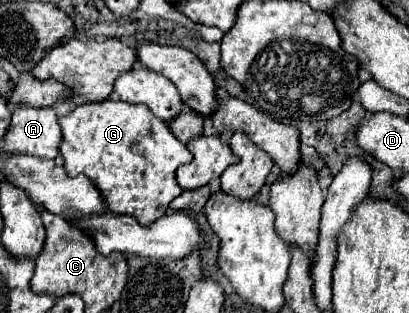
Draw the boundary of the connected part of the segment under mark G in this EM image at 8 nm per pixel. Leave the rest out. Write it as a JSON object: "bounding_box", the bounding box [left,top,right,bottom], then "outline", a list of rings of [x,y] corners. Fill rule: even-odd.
{"bounding_box":[58,101,192,227],"outline":[[[100,101],[100,103],[84,103],[74,107],[68,115],[58,119],[64,141],[60,145],[60,155],[64,157],[64,169],[68,175],[76,177],[84,173],[98,191],[104,195],[104,203],[112,213],[128,213],[134,215],[144,227],[160,219],[170,201],[176,199],[182,189],[176,183],[176,169],[180,165],[186,165],[192,161],[192,153],[186,149],[184,143],[180,143],[168,125],[152,115],[152,111],[144,105],[128,105],[124,101]]]}

